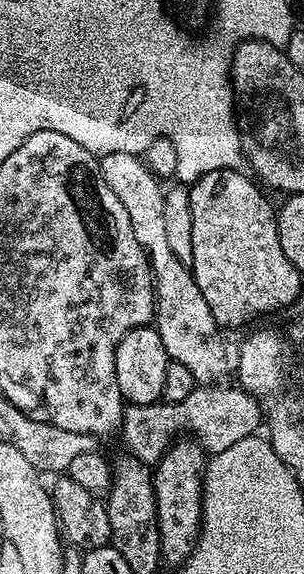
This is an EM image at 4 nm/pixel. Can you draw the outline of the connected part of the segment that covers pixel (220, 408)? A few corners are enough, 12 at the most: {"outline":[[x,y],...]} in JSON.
{"outline":[[197,386],[172,404],[127,404],[124,449],[154,466],[176,438],[204,453],[256,435],[260,401]]}

